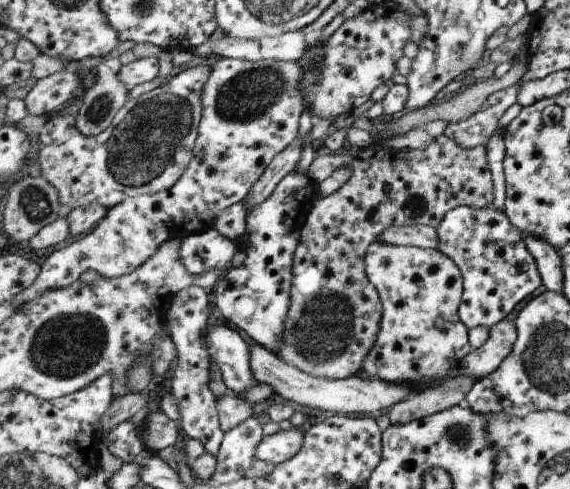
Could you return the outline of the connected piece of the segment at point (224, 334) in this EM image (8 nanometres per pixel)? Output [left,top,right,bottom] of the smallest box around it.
[205,325,259,395]

